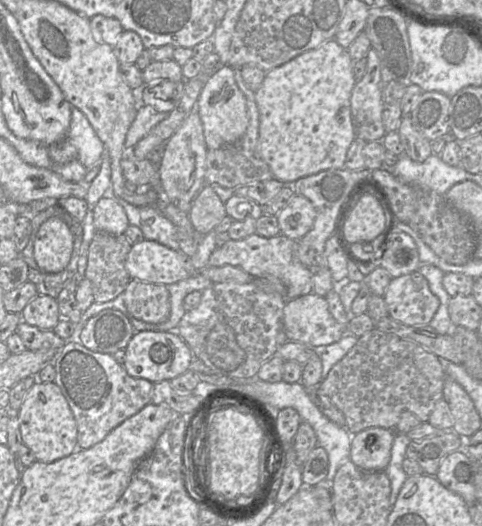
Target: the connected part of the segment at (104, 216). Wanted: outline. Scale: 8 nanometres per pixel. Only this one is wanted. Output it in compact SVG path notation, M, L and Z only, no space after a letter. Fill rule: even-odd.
M102 197L93 210L93 225L96 231L121 235L130 224L124 208L116 200Z

